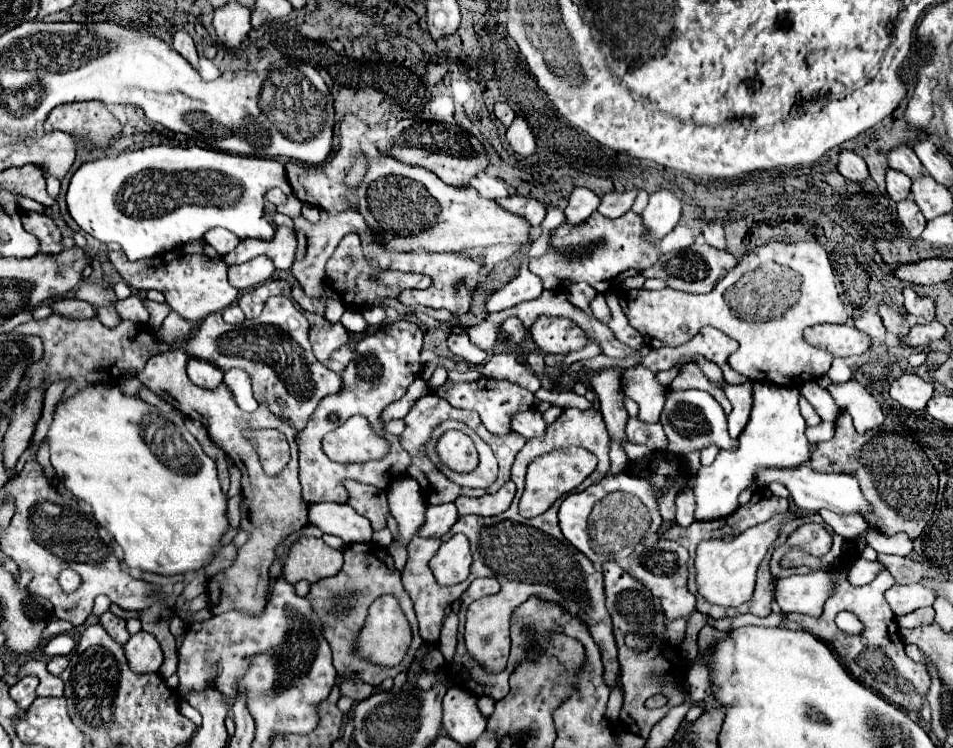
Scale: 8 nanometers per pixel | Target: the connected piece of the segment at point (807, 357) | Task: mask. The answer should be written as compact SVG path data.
M817 241L767 243L767 245L761 245L761 247L757 247L757 251L751 251L751 253L743 255L743 257L739 259L739 263L725 275L725 279L723 279L721 283L717 283L717 287L715 287L711 293L705 293L705 295L689 295L689 293L683 293L683 291L673 291L673 289L669 289L669 287L667 287L667 289L661 289L661 291L639 289L639 297L627 299L625 305L627 305L627 307L625 307L625 315L627 315L627 319L629 319L629 325L631 325L633 329L637 329L637 331L643 335L643 341L645 341L645 343L653 343L651 347L663 347L661 343L667 343L669 347L683 345L683 343L689 341L689 335L695 335L701 327L711 325L711 327L721 329L721 331L727 333L729 337L737 339L739 349L729 357L729 365L731 365L737 373L749 377L751 381L765 381L765 383L775 383L775 385L785 385L785 387L795 387L795 389L799 389L799 387L805 385L807 381L815 381L815 379L819 379L821 375L825 375L825 373L829 371L829 367L831 367L831 361L833 361L833 355L831 355L829 351L819 349L819 347L813 347L813 345L809 345L809 343L803 339L803 329L805 329L805 327L811 327L811 325L817 325L817 323L841 325L841 323L847 323L847 319L849 319L849 315L847 315L847 311L845 311L845 305L843 305L843 301L839 299L839 293L837 293L835 271L833 271L833 267L831 267L831 261L829 261L829 257L827 257L827 251L825 251Z

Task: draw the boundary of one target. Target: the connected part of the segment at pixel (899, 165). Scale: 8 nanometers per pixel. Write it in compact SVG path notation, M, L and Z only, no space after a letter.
M897 145L887 153L887 163L889 167L909 175L909 177L917 177L923 175L925 169L921 165L921 161L917 161L917 155L913 153L913 149L909 145Z

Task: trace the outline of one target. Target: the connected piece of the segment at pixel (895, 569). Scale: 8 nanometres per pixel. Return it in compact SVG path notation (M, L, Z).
M879 555L877 559L887 571L895 577L897 583L919 583L923 579L923 565L917 561L911 561L909 557L897 557L897 555Z

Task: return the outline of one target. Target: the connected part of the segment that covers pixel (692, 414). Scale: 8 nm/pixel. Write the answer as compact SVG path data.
M681 391L681 393L667 393L667 401L661 413L661 425L669 439L669 451L675 455L687 455L689 451L701 451L703 447L717 443L725 451L735 451L739 447L737 439L731 439L725 431L727 417L721 405L705 391Z

